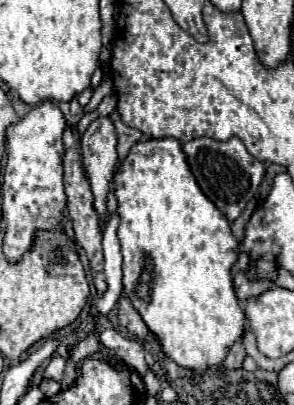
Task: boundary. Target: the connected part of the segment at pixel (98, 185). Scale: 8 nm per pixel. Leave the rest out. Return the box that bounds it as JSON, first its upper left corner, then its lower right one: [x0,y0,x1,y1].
[82,117,118,229]

